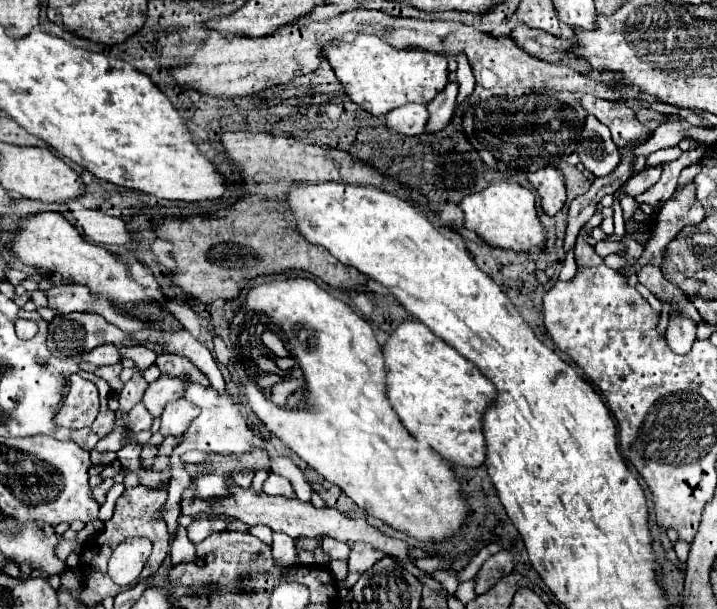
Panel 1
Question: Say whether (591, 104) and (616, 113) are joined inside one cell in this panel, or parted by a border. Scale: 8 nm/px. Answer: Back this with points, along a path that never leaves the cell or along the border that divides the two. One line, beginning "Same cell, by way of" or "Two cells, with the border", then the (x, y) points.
Same cell, by way of (593, 110)

